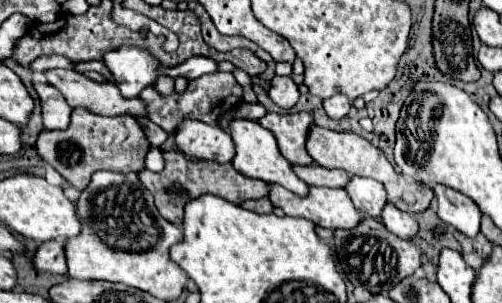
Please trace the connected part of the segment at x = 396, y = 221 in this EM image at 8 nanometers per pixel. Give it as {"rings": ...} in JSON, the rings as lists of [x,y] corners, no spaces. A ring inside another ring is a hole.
{"rings":[[[387,203],[383,207],[383,213],[381,213],[381,221],[383,225],[387,227],[387,231],[391,231],[393,235],[397,237],[413,237],[417,233],[417,221],[413,219],[411,213],[403,213],[399,211],[397,207],[393,207],[391,203]]]}

